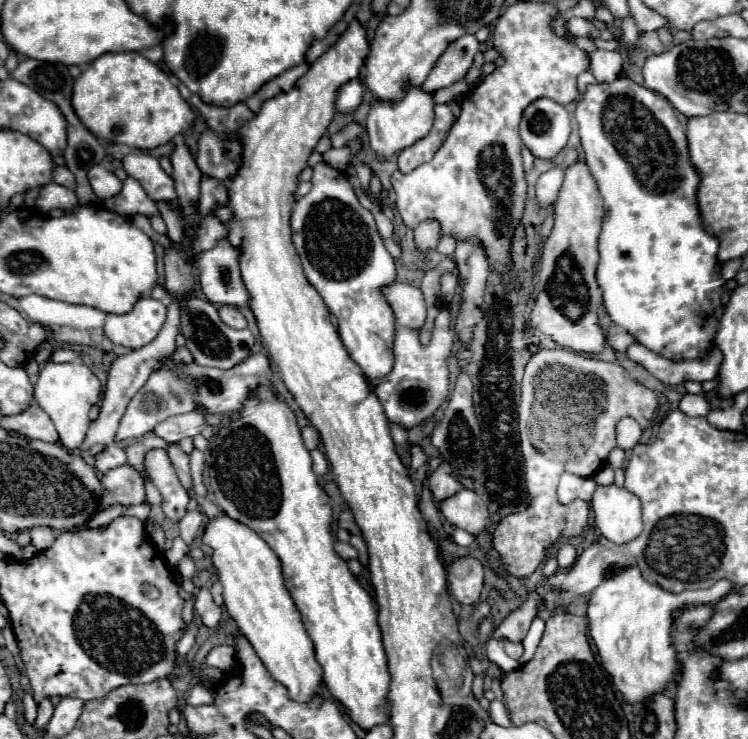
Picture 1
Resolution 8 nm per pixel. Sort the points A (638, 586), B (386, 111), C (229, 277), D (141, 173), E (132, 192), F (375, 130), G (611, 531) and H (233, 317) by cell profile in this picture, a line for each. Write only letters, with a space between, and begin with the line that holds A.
A
B F
C
D
E
G
H

